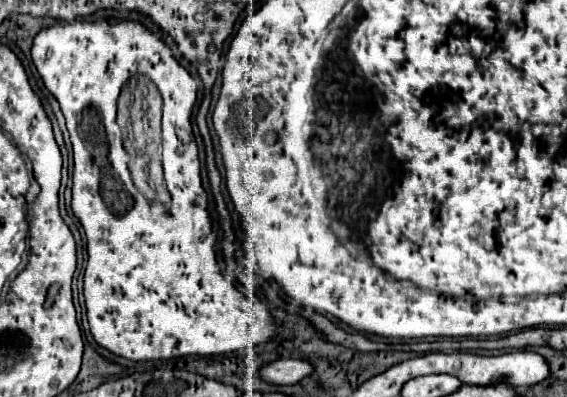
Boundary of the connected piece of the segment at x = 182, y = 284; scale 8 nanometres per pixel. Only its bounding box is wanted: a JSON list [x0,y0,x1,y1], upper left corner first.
[32,20,276,362]

